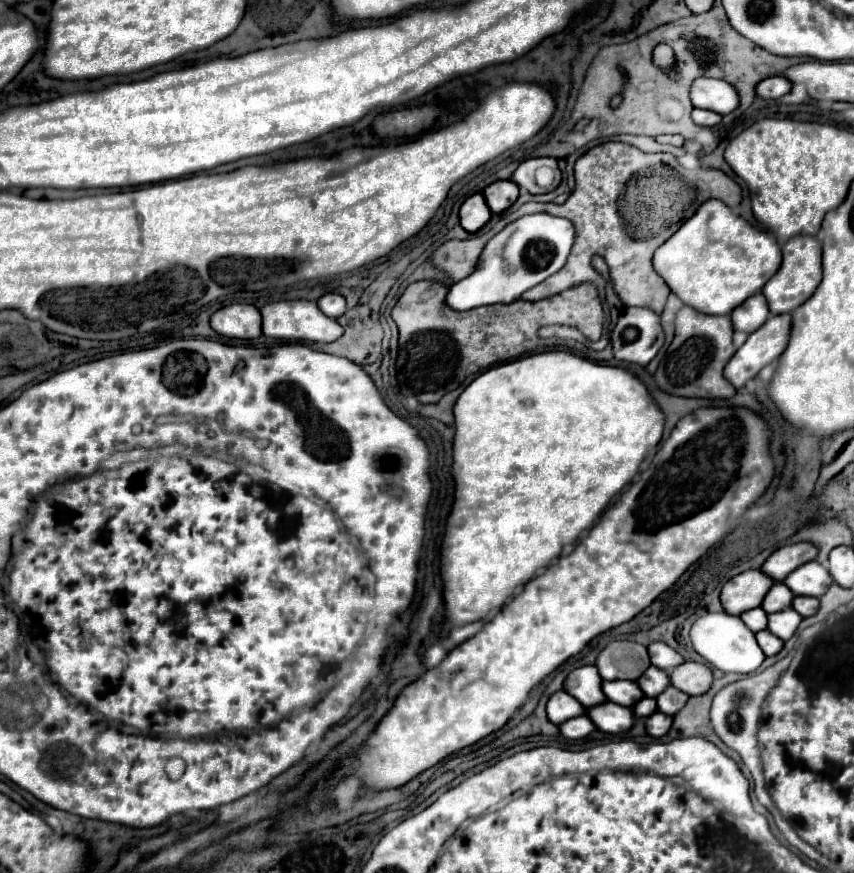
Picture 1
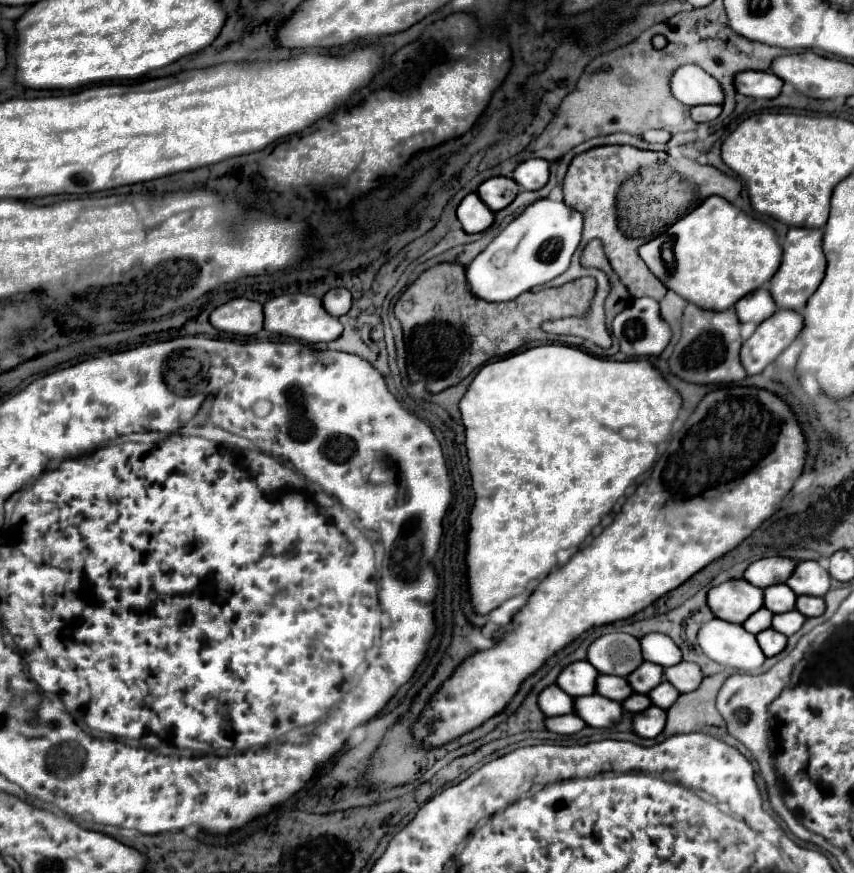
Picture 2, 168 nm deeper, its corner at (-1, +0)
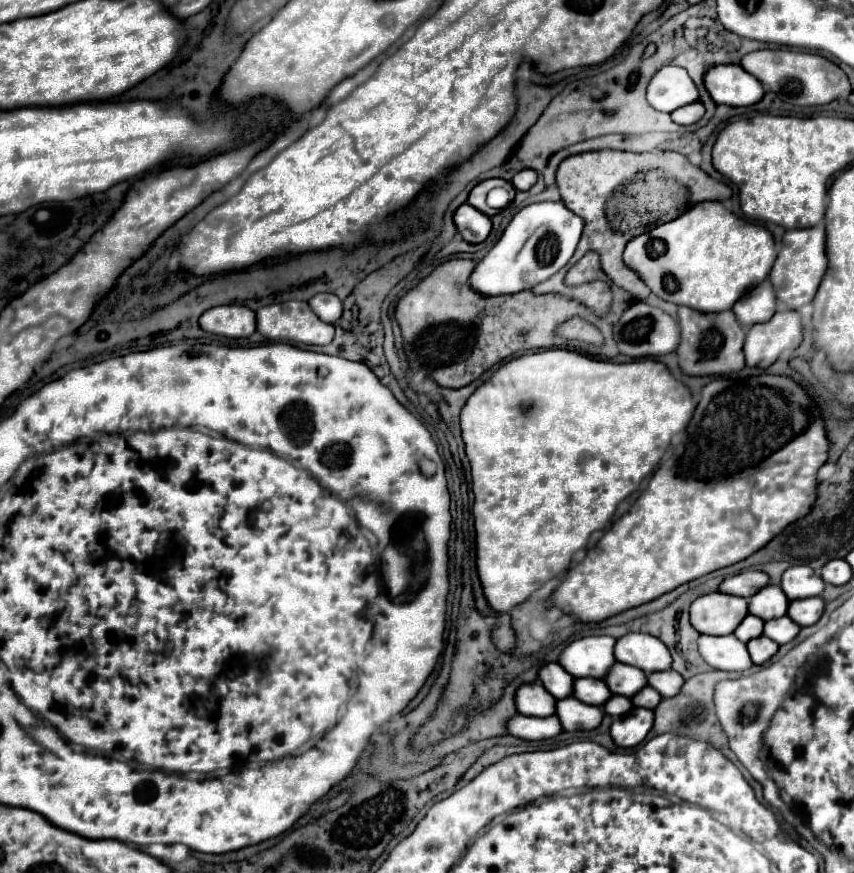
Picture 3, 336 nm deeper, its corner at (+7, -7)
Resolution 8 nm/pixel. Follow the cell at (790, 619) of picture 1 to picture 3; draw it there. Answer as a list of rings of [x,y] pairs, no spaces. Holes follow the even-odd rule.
[[[785,615],[785,617],[779,617],[779,619],[767,621],[763,635],[769,637],[769,639],[773,639],[773,641],[779,643],[779,645],[785,645],[785,643],[793,641],[799,631],[801,631],[801,627],[799,627],[793,619],[789,619],[789,617]]]

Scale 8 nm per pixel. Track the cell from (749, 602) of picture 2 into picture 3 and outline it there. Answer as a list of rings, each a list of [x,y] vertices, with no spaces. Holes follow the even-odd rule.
[[[709,593],[691,603],[691,625],[701,635],[729,635],[747,615],[747,599]]]

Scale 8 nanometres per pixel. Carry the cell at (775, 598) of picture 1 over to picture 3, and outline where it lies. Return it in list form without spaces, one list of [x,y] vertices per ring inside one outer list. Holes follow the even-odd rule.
[[[771,583],[749,599],[749,613],[761,617],[763,621],[787,615],[787,607],[789,607],[787,595],[783,595],[783,589],[779,585]]]

